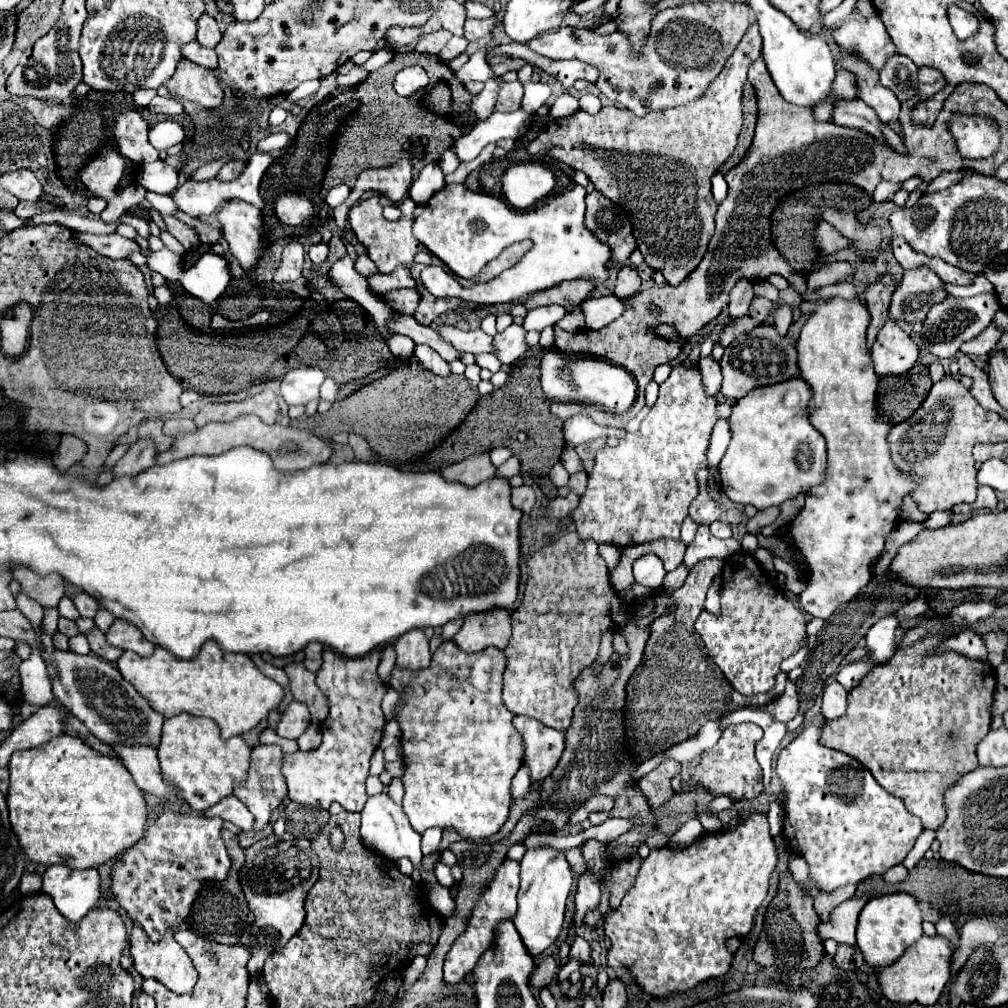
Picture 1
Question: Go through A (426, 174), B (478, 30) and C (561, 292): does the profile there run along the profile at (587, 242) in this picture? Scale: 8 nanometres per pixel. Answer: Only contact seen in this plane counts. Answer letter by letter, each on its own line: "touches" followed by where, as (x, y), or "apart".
A: touches (434, 193)
B: apart
C: touches (559, 283)

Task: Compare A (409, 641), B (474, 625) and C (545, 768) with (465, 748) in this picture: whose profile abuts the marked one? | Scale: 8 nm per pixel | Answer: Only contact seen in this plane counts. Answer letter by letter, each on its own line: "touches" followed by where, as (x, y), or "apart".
A: touches (417, 669)
B: touches (475, 651)
C: touches (522, 737)

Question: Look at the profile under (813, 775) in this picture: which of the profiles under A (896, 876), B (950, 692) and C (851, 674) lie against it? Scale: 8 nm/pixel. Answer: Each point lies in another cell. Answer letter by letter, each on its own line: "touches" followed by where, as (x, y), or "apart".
A: touches (891, 867)
B: touches (872, 777)
C: apart

